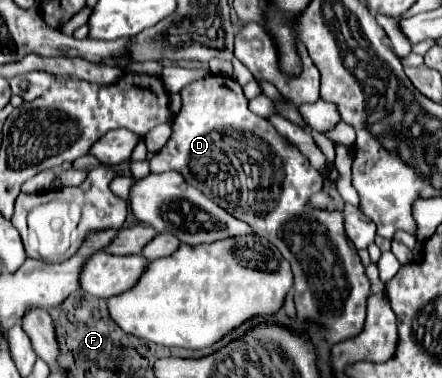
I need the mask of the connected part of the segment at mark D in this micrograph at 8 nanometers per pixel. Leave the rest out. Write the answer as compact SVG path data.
M207 74L205 78L187 84L181 90L183 106L179 116L173 122L173 136L161 150L161 154L149 160L153 174L177 170L191 186L197 186L207 198L217 202L223 210L235 218L247 222L259 236L265 236L277 250L289 260L295 274L293 294L297 316L301 322L319 324L323 330L323 340L333 346L347 338L355 338L365 324L365 306L371 294L371 282L365 274L365 266L359 260L359 254L349 242L343 230L343 214L339 210L325 210L309 206L313 192L323 188L319 172L309 164L309 160L285 140L269 120L255 116L249 110L249 100L243 94L243 88L231 78L221 74Z

